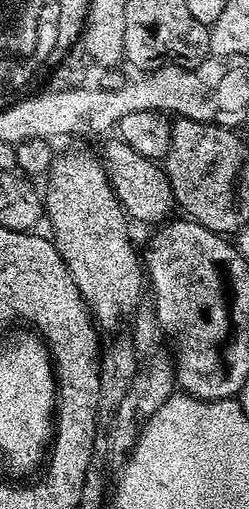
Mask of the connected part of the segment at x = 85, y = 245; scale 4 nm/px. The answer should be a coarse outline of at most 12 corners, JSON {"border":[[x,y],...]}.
{"border":[[57,155],[50,239],[97,329],[146,288],[101,157]]}

